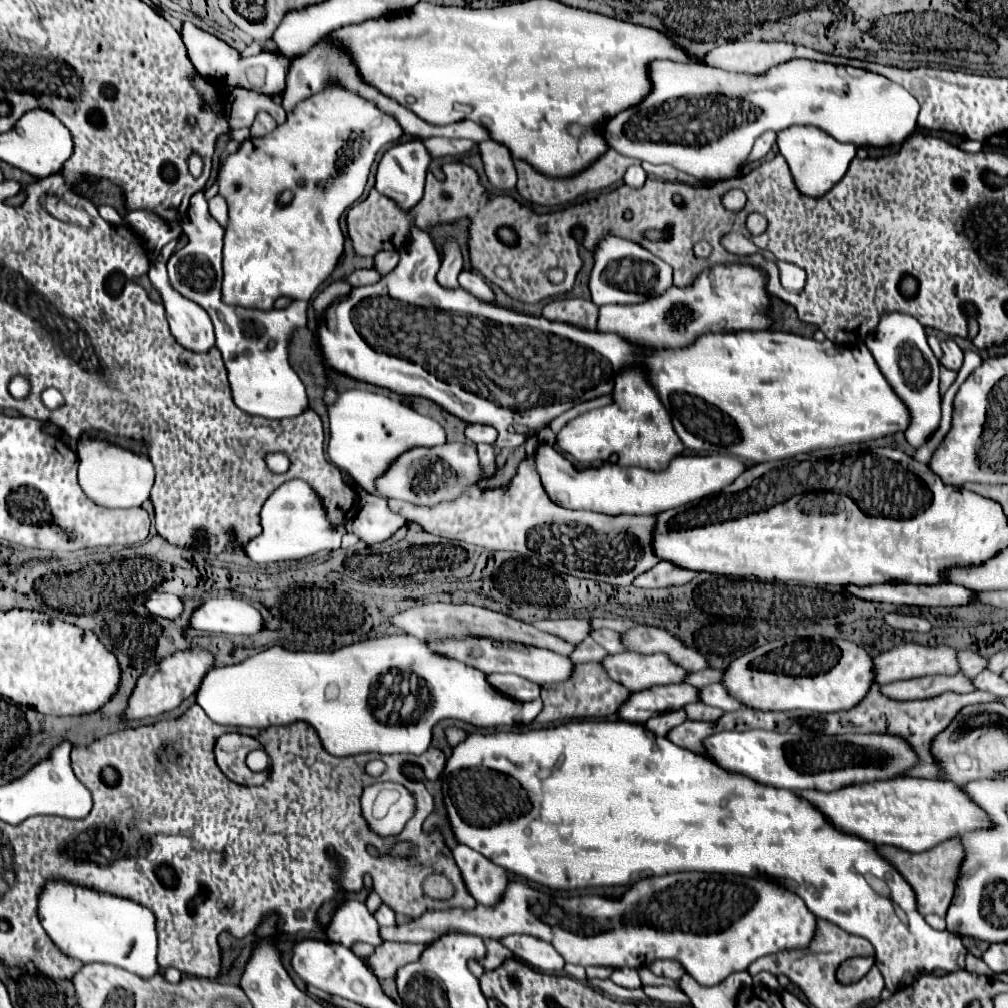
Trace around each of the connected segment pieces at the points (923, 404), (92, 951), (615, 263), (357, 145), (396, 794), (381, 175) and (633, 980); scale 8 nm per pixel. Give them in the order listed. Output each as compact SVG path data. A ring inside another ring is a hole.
M903 312L883 314L877 328L865 338L865 346L873 354L879 370L891 382L899 398L911 408L911 428L905 438L911 446L923 446L941 422L941 395L939 392L940 361L927 344L925 328L919 320Z
M47 880L39 892L39 920L47 936L69 958L83 964L111 964L139 976L159 972L155 916L135 900L111 896L69 880Z
M607 234L593 252L595 264L589 276L589 292L591 300L597 306L605 304L639 304L649 300L651 296L663 294L671 284L671 266L665 264L661 258L645 250L641 244L631 242L627 238L619 238Z
M331 82L327 84L321 92L317 92L315 96L309 96L307 100L301 100L289 114L287 120L283 124L279 124L273 132L269 132L267 136L261 138L247 138L239 152L231 154L225 162L223 168L219 172L219 194L225 196L227 204L229 204L229 224L225 228L225 246L223 246L223 300L227 304L235 304L235 306L243 306L243 308L259 308L259 310L271 310L273 302L279 296L287 296L293 300L309 300L317 288L331 276L331 272L335 270L341 254L343 254L343 244L345 244L345 236L341 232L339 226L339 216L363 194L365 184L367 184L367 176L369 176L369 168L375 162L377 152L391 144L397 142L403 136L403 128L399 126L399 122L391 116L381 112L371 100L351 92L349 88L345 88L339 82Z
M393 782L373 784L363 790L361 806L365 808L365 820L379 836L399 834L415 810L409 790Z
M411 140L411 142L405 142L405 144L393 146L393 148L389 148L389 150L383 154L383 158L381 158L381 162L379 162L375 188L377 188L383 196L387 196L387 198L399 204L401 210L409 212L409 210L413 210L415 204L423 198L429 162L431 162L431 156L429 156L429 152L427 152L427 148L423 146L421 140Z
M617 968L617 970L613 970L611 972L611 976L609 976L615 984L621 984L621 986L629 986L629 988L637 988L637 986L641 986L641 980L639 980L639 974L637 974L637 970L633 970L633 968Z

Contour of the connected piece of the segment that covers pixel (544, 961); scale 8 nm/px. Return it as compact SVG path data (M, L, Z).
M507 936L501 940L519 960L525 960L527 964L545 970L545 972L561 972L563 970L563 958L553 950L551 944L533 938L533 936Z

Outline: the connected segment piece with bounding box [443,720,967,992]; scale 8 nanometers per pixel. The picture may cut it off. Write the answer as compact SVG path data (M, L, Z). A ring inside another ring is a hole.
M617 720L617 722L567 722L557 728L547 730L529 730L529 732L495 732L495 734L469 734L467 740L463 740L459 746L453 748L451 758L445 766L445 780L443 782L443 796L447 804L447 814L453 826L453 832L461 844L467 844L469 848L481 852L485 858L489 858L493 864L515 872L531 882L549 886L553 890L579 890L579 888L591 888L591 886L619 886L619 884L635 884L649 876L665 876L673 872L715 872L715 874L739 874L739 876L753 876L761 880L775 882L789 892L795 892L803 898L807 908L823 920L829 920L837 924L839 928L867 938L875 948L875 966L881 970L885 978L885 986L891 992L899 992L901 988L911 986L919 976L931 974L933 970L941 968L945 972L955 972L963 968L963 956L967 954L965 946L961 944L961 936L955 936L951 932L937 932L933 930L925 918L917 910L917 898L907 880L899 874L893 864L889 864L877 850L875 844L861 840L859 836L847 834L837 830L831 820L819 812L809 800L799 800L799 794L791 790L779 790L773 786L763 786L749 776L735 774L729 770L723 770L719 764L709 760L707 756L695 754L687 748L681 748L673 744L667 738L655 736L641 724ZM867 876L875 876L883 880L889 886L889 896L883 896L875 892Z

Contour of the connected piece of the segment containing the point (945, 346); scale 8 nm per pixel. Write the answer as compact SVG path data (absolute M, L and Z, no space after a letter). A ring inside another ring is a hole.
M947 338L941 342L941 350L943 350L943 356L941 360L945 362L947 368L961 368L963 364L963 350L955 344L955 340ZM947 360L951 360L951 364L947 364Z

